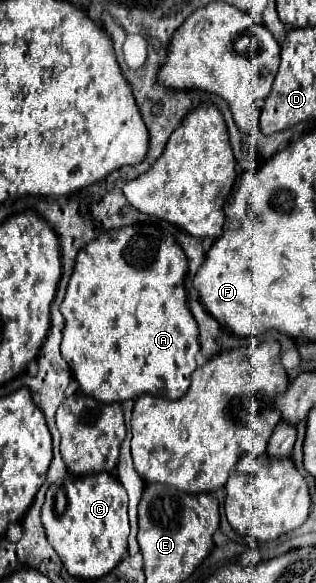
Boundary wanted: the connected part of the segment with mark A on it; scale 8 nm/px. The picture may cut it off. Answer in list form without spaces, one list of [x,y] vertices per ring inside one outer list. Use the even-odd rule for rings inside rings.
[[[151,224],[103,232],[79,250],[61,304],[61,314],[65,318],[61,354],[71,366],[81,392],[107,404],[125,402],[139,394],[155,394],[169,400],[179,400],[185,394],[191,386],[191,374],[197,368],[195,356],[199,352],[197,322],[187,308],[185,274],[187,258],[177,240]]]

